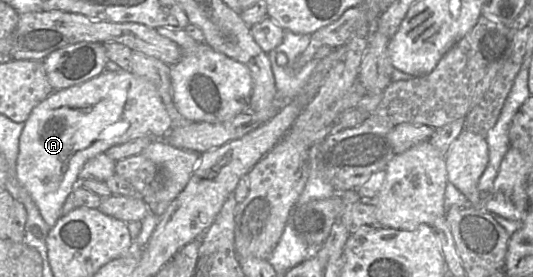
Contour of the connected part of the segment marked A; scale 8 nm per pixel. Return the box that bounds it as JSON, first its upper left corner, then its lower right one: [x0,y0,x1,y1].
[16,69,171,228]

